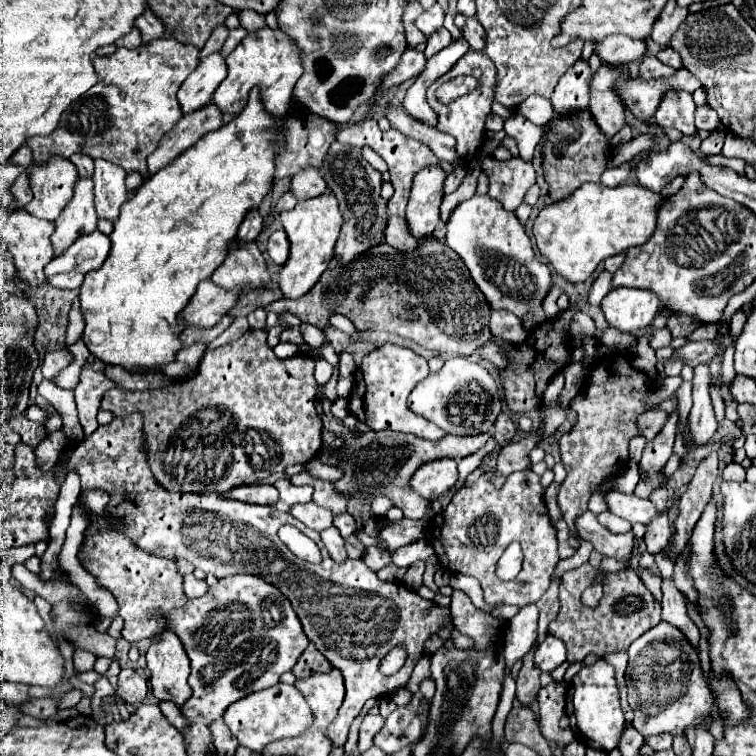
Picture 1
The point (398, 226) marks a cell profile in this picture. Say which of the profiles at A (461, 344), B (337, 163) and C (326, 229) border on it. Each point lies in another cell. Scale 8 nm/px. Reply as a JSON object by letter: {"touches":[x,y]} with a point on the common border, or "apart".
{"A":{"touches":[397,248]},"B":{"touches":[385,227]},"C":"apart"}

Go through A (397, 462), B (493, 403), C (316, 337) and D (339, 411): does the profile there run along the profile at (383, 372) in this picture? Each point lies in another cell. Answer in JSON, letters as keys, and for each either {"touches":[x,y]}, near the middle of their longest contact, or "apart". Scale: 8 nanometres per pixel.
{"A":{"touches":[409,434]},"B":{"touches":[420,414]},"C":"apart","D":{"touches":[348,405]}}

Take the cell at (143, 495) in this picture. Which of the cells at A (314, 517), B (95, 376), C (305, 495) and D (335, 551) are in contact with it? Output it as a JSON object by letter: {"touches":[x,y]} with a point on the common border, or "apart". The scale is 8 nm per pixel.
{"A":{"touches":[303,523]},"B":{"touches":[92,432]},"C":{"touches":[281,510]},"D":{"touches":[328,552]}}

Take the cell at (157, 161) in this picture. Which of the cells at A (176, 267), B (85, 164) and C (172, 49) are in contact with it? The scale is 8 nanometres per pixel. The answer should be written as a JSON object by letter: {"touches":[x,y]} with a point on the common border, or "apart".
{"A":{"touches":[185,150]},"B":"apart","C":{"touches":[158,144]}}

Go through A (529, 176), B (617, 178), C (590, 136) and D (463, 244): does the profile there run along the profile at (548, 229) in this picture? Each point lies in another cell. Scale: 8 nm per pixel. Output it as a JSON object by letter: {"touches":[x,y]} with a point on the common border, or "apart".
{"A":"apart","B":{"touches":[611,186]},"C":{"touches":[575,190]},"D":{"touches":[547,263]}}

